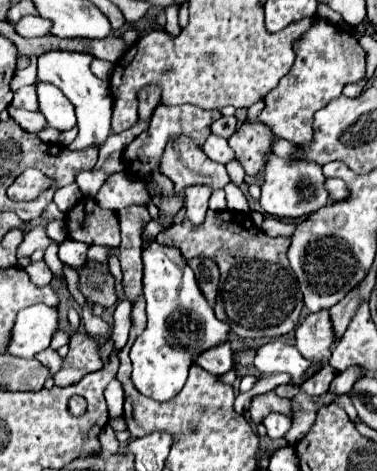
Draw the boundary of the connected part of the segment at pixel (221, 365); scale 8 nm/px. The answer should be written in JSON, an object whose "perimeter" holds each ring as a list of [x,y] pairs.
{"perimeter":[[[224,341],[216,347],[210,347],[206,351],[202,351],[196,359],[196,363],[200,367],[204,367],[206,371],[214,373],[214,375],[224,375],[232,369],[232,349],[230,349],[230,341]]]}

